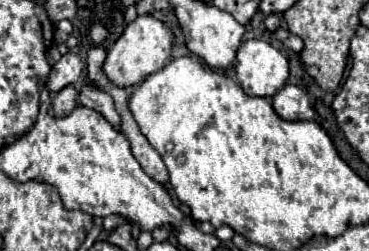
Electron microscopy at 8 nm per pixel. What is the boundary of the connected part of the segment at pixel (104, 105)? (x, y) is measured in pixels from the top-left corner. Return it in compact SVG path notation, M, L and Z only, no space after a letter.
M85 84L79 90L79 104L93 108L93 110L99 110L113 126L119 126L119 116L113 108L113 98L107 92L101 92L101 90L93 88L91 84Z

